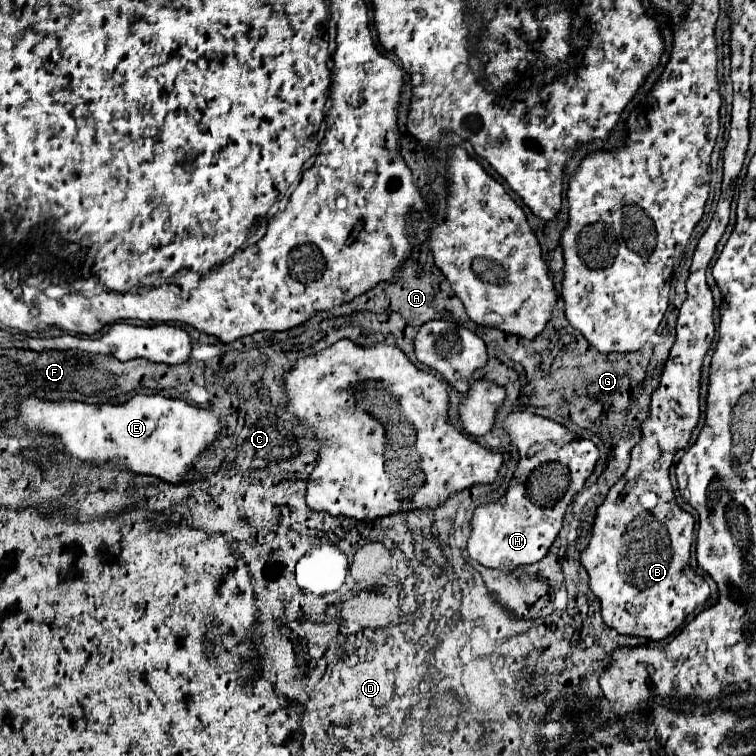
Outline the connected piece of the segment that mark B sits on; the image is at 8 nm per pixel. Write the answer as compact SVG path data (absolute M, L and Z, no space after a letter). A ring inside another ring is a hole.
M723 191L721 195L723 201L717 203L713 221L705 235L701 237L697 251L693 255L691 263L691 275L687 279L687 299L679 309L679 319L677 319L677 341L669 353L669 359L665 363L663 375L661 375L661 385L653 393L651 399L651 415L647 421L643 421L641 431L643 439L637 443L631 451L631 465L629 471L611 487L605 503L597 509L595 525L593 525L593 535L589 541L589 547L581 553L581 565L589 573L589 587L591 591L601 599L601 615L603 621L615 629L621 635L635 635L635 637L645 637L649 641L659 641L671 635L685 619L687 615L693 613L695 607L703 605L707 595L701 591L689 577L685 575L685 565L689 563L691 555L691 543L693 543L693 525L695 519L691 513L683 511L673 495L673 487L669 481L669 467L673 463L673 457L679 449L689 445L689 439L699 423L701 409L699 409L699 385L701 385L701 367L707 351L711 349L713 337L715 337L715 325L713 325L713 293L707 285L705 271L713 259L713 251L719 243L719 239L725 233L725 227L729 223L729 211L731 211L731 195ZM645 493L655 493L657 499L651 507L643 505L641 497Z

